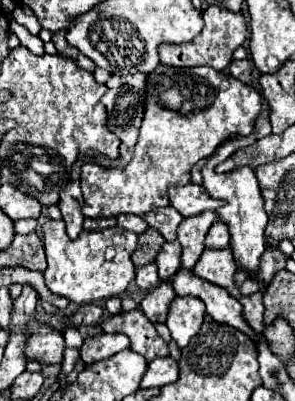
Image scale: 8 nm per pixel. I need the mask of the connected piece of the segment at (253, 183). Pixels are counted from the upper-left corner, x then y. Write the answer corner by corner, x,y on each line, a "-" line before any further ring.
205,166
202,171
202,187
212,198
222,199
224,205
220,209
216,209
216,215
220,217
220,221
226,221
228,225
228,233
230,233
230,247
236,259
236,265
244,271
248,271
248,277
260,287
260,293
266,293
266,283
258,279
258,271
260,271
260,257
266,249
264,243
264,227
268,223
268,215
264,211
264,199
254,175
252,167
240,167
236,171
228,173
216,173
214,169

